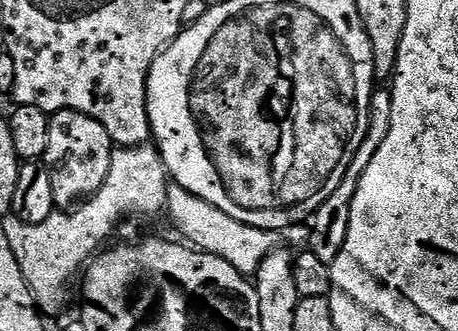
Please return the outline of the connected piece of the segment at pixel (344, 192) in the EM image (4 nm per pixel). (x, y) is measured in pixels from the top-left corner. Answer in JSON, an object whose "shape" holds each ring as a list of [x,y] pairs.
{"shape":[[[376,90],[370,96],[371,99],[371,128],[367,131],[367,136],[363,140],[358,140],[357,146],[354,148],[353,154],[350,156],[347,172],[343,174],[341,185],[337,185],[337,189],[333,189],[333,193],[329,193],[329,197],[320,205],[312,214],[309,220],[311,232],[307,235],[306,246],[313,253],[317,253],[320,261],[325,261],[328,265],[335,262],[335,259],[341,253],[341,249],[345,245],[345,237],[349,233],[349,213],[351,212],[351,202],[355,196],[355,190],[359,184],[361,173],[365,173],[365,165],[369,165],[369,161],[373,161],[373,153],[377,153],[377,149],[381,145],[381,141],[385,141],[385,137],[389,133],[389,117],[391,116],[391,93],[390,90]]]}

